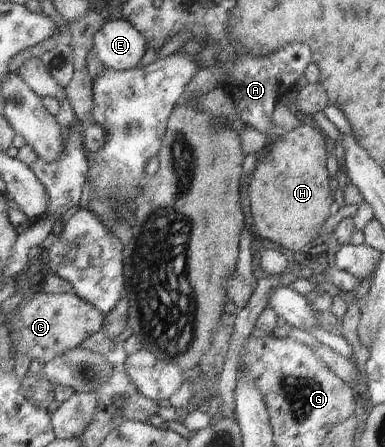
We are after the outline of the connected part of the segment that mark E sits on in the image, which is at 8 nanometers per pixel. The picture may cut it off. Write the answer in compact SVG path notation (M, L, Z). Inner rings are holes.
M124 18L108 20L94 38L96 57L109 70L133 70L146 46L146 37Z

